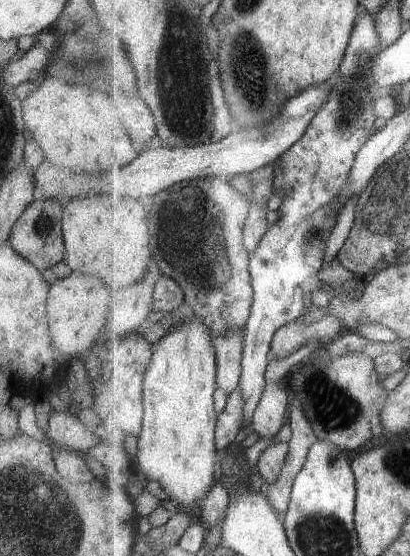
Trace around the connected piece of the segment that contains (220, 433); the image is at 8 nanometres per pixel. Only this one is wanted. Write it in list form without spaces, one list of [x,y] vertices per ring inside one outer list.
[[[242,385],[231,392],[226,409],[221,412],[217,429],[218,449],[226,449],[234,444],[246,422],[246,397],[242,393]]]

